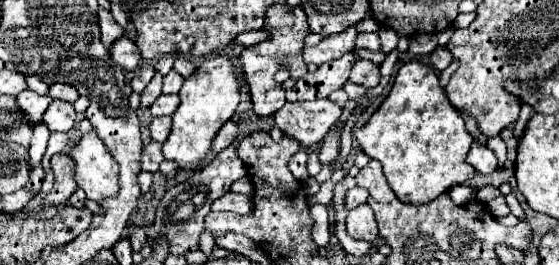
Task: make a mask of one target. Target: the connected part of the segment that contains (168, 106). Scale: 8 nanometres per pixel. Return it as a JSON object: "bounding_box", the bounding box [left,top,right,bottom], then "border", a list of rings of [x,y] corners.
{"bounding_box":[150,94,180,116],"border":[[[162,94],[156,98],[156,102],[150,106],[152,116],[172,116],[174,110],[178,108],[180,98],[178,94]]]}

